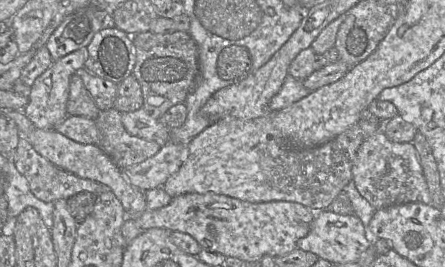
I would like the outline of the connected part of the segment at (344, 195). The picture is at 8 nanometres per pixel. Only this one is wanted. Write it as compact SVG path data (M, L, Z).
M353 180L344 188L333 202L326 209L340 215L356 215L362 222L367 240L372 244L374 240L369 230L369 223L373 217L375 209L357 191Z

